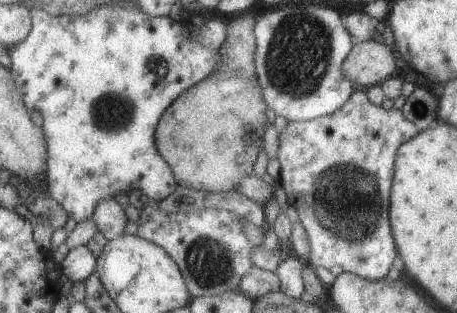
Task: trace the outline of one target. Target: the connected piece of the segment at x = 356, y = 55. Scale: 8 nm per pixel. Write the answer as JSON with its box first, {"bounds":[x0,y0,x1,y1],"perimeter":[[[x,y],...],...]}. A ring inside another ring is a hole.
{"bounds":[343,41,397,89],"perimeter":[[[356,41],[343,62],[343,73],[358,89],[369,89],[393,76],[397,54],[385,44]]]}

